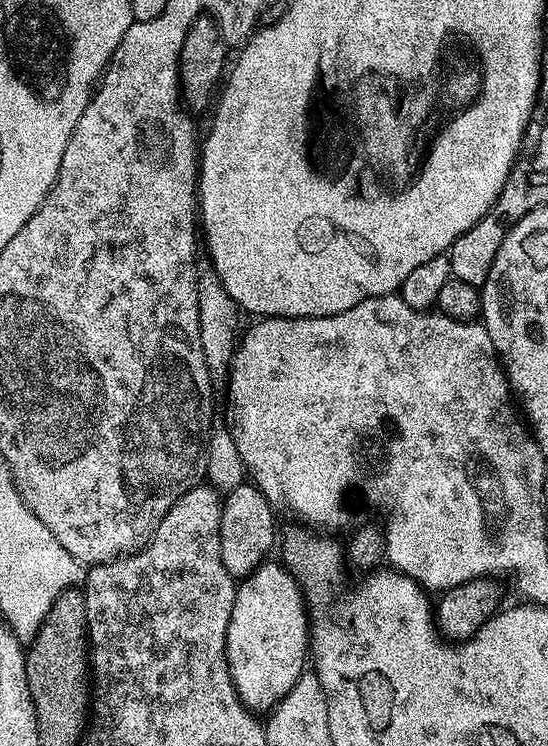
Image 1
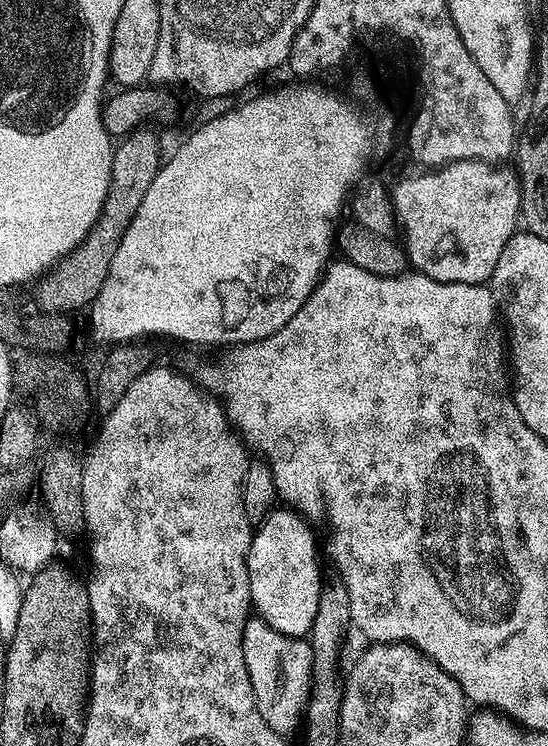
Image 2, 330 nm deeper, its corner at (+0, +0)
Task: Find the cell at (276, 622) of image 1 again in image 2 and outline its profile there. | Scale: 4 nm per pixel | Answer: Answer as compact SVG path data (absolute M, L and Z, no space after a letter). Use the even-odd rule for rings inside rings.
M280 507L259 521L248 551L252 608L274 630L304 638L311 633L314 614L318 614L322 564L316 561L316 536L308 525L311 523L299 511Z

